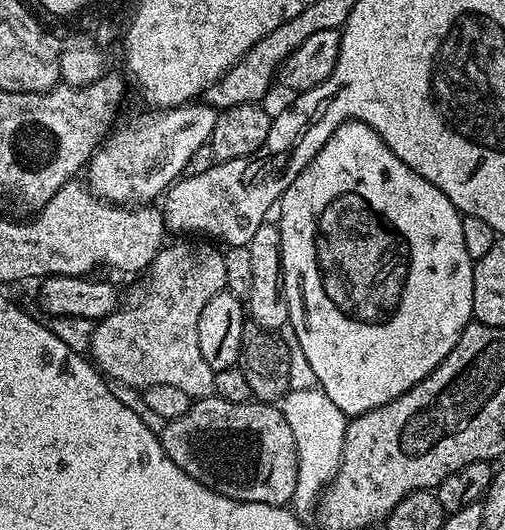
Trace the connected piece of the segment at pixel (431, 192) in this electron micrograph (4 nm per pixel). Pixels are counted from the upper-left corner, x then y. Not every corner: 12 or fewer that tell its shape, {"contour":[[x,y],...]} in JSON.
{"contour":[[363,120],[277,205],[294,343],[348,418],[473,317],[463,216]]}

